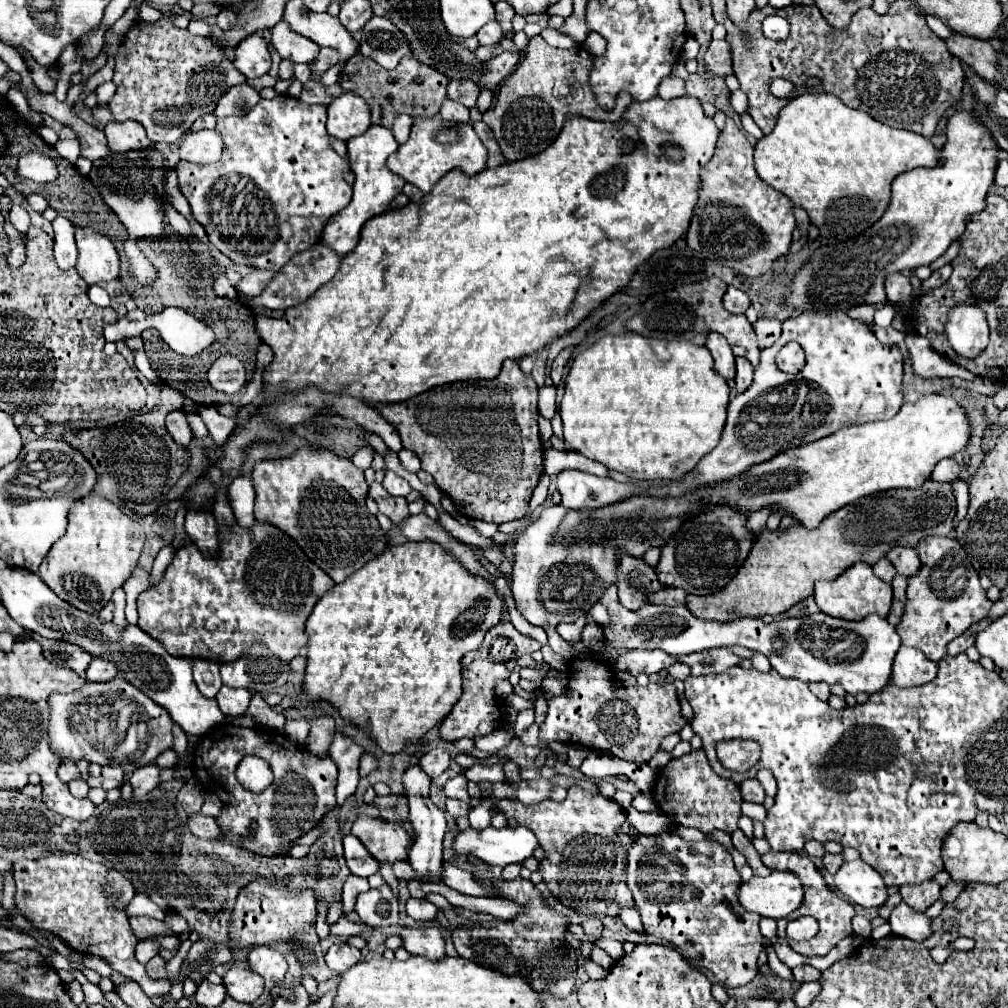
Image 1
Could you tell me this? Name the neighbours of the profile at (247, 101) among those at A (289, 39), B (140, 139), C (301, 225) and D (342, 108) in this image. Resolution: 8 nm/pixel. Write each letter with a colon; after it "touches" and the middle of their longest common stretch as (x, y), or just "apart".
A: apart
B: apart
C: touches (240, 114)
D: apart

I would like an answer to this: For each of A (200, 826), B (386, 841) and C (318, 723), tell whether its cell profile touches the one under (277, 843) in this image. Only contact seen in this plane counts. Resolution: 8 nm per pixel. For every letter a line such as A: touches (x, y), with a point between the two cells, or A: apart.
A: touches (218, 825)
B: apart
C: touches (314, 754)

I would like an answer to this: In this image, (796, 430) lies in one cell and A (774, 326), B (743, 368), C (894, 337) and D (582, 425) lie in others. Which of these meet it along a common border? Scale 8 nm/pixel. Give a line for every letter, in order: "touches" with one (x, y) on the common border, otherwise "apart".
A: touches (777, 339)
B: touches (751, 381)
C: touches (878, 339)
D: touches (713, 447)

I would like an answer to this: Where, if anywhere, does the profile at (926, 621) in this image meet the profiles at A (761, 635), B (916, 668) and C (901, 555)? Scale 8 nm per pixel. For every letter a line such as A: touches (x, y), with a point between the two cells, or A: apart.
A: touches (898, 635)
B: touches (920, 651)
C: touches (920, 564)

